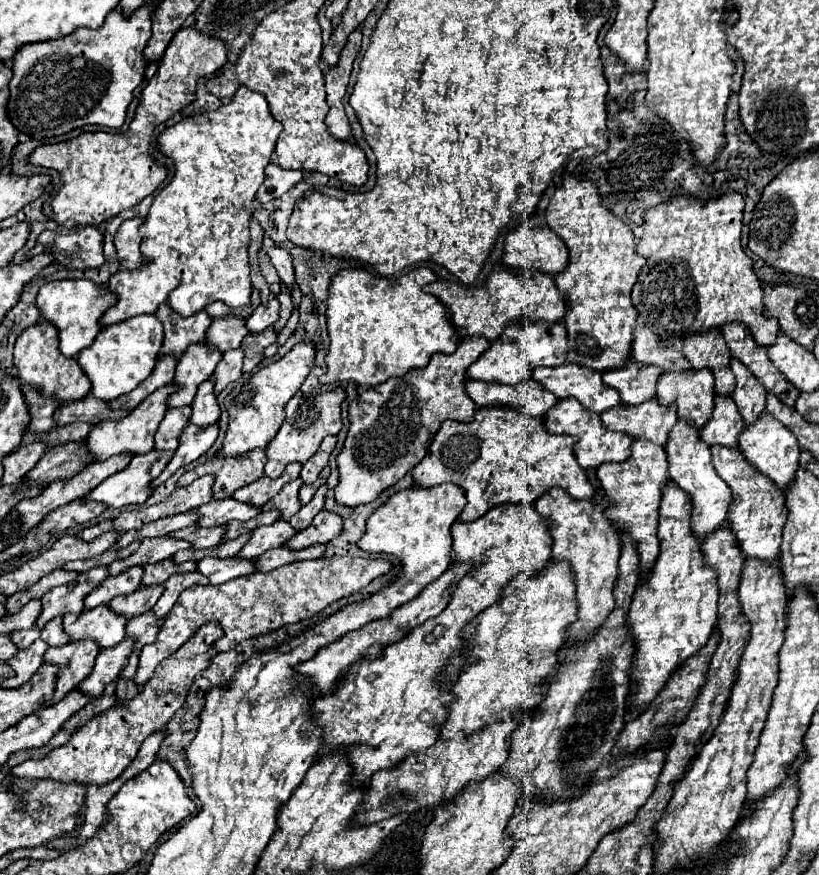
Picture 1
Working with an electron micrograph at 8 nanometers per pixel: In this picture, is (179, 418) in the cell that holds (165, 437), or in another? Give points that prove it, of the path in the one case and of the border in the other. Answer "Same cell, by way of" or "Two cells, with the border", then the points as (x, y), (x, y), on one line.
Same cell, by way of (167, 426)

